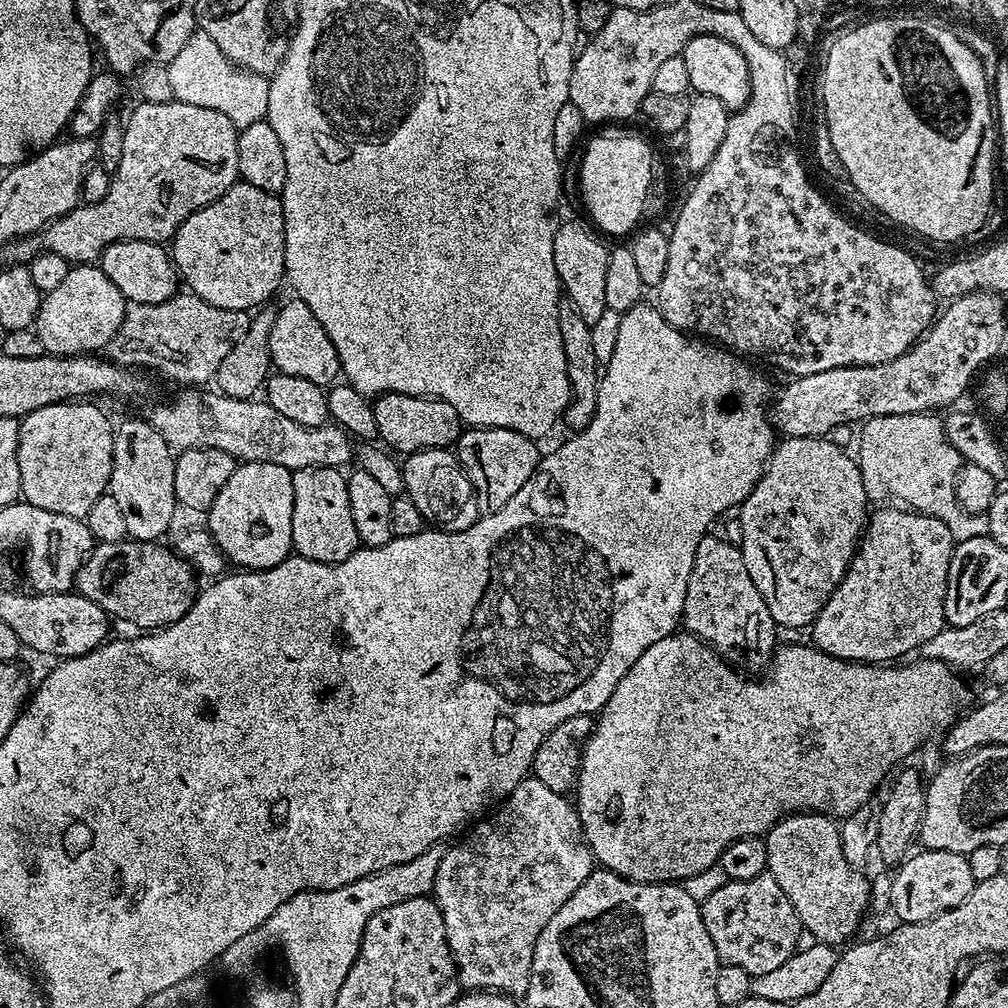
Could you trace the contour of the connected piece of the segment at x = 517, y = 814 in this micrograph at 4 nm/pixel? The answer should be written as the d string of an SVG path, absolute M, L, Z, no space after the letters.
M526 778L518 786L514 786L512 793L500 801L495 811L473 823L466 834L461 835L456 842L452 849L449 847L445 851L442 862L438 862L438 874L434 878L431 890L444 923L444 940L448 944L448 953L456 963L456 979L460 981L460 987L464 990L498 992L513 998L523 997L530 982L530 966L534 962L534 946L538 942L538 934L542 934L546 922L554 918L558 906L562 906L562 902L566 902L566 898L570 898L570 894L574 894L574 890L578 890L578 886L582 886L582 882L586 882L586 878L594 871L594 857L584 843L584 833L580 831L580 815L567 795L550 790L550 786L542 786L542 782L535 778Z

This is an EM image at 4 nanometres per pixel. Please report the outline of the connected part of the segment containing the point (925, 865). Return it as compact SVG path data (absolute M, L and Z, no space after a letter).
M916 850L895 869L892 889L888 896L892 899L892 912L901 924L926 922L954 906L966 902L966 894L974 890L976 879L970 874L970 862L963 852L950 850Z

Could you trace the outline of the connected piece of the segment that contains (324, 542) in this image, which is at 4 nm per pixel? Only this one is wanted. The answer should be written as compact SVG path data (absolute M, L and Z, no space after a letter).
M306 466L292 473L294 482L294 518L292 547L295 555L323 564L337 564L361 547L354 517L350 514L350 494L345 473L338 468Z

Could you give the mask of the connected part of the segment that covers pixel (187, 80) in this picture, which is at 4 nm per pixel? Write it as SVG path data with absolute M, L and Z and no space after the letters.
M199 30L192 32L190 38L186 38L186 44L182 46L182 50L174 54L174 58L168 64L168 69L170 70L170 86L174 90L172 95L174 100L190 102L190 106L206 106L206 110L218 110L218 114L226 114L226 118L230 118L230 122L234 122L238 130L246 126L254 126L254 122L267 117L270 106L269 77L260 76L257 72L245 72L244 69L231 64L226 54L218 50L218 45L214 43L214 38L210 38L210 34Z

